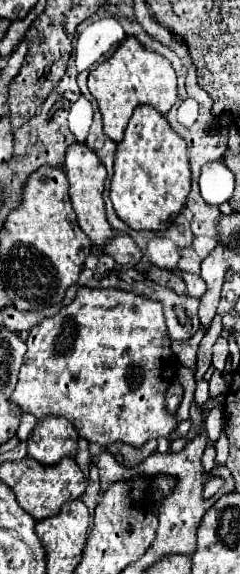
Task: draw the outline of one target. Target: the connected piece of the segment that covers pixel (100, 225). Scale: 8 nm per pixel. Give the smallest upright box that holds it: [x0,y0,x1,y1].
[64,143,114,251]

